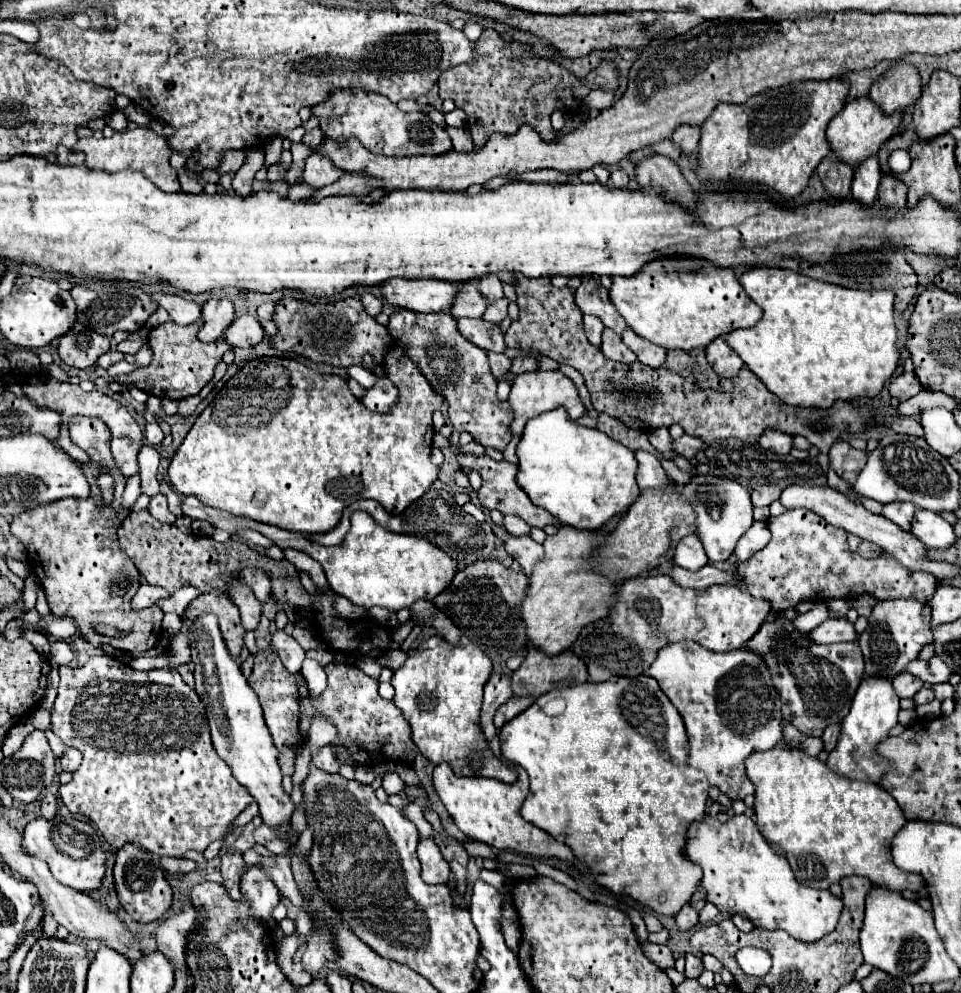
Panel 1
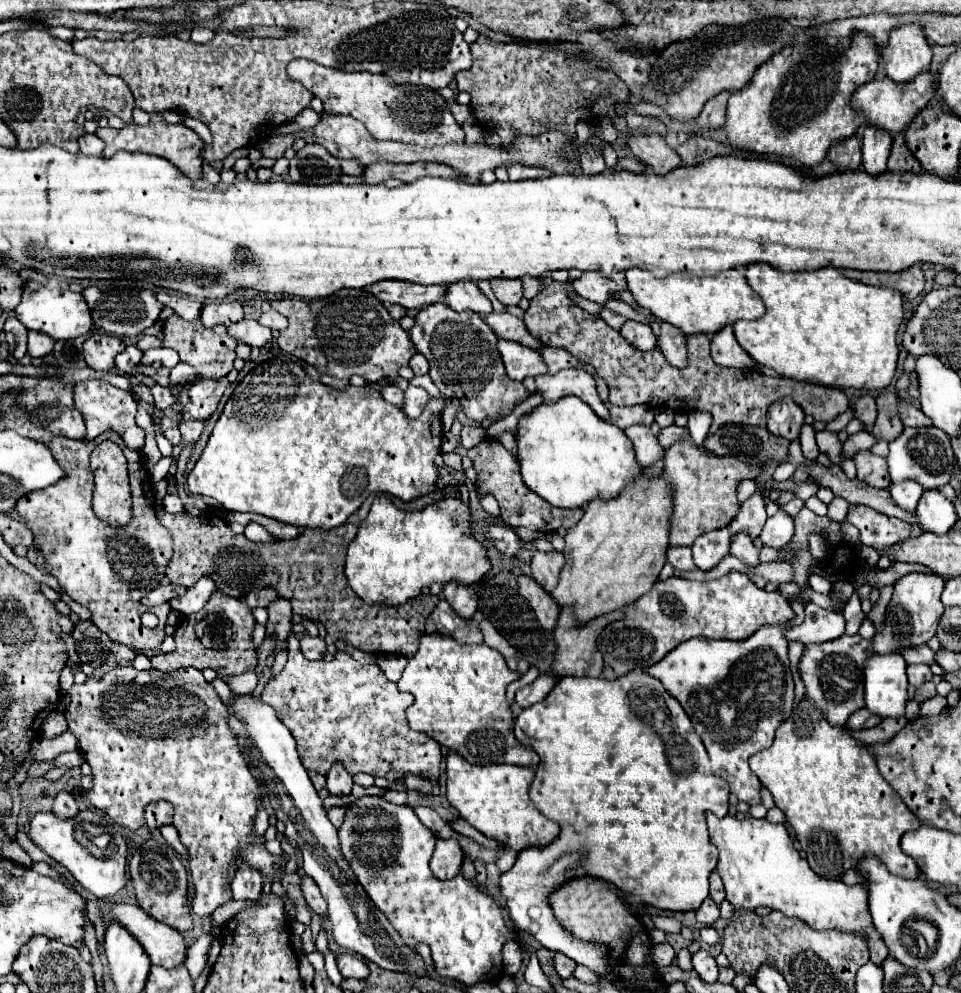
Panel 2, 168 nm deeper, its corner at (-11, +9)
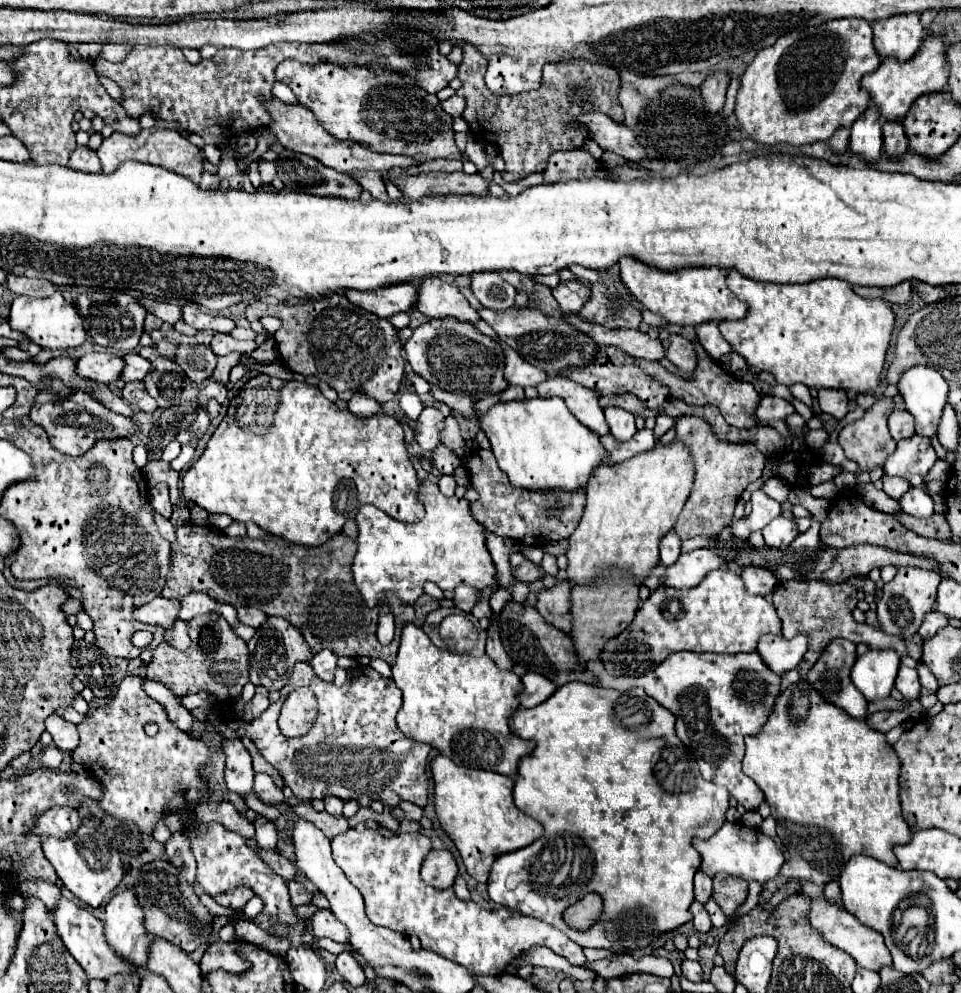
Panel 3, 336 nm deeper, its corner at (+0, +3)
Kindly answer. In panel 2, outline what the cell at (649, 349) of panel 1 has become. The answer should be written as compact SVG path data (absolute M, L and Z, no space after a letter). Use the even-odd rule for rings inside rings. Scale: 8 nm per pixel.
M660 324L660 338L658 338L660 352L666 354L668 362L676 368L688 366L688 350L686 350L686 334L672 324Z

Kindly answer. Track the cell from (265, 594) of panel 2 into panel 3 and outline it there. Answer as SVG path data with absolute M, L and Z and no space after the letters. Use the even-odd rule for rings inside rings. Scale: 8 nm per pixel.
M245 606L245 608L239 608L237 610L237 616L243 624L247 626L253 626L253 628L259 628L265 620L267 620L267 614L259 608L251 608L251 606Z

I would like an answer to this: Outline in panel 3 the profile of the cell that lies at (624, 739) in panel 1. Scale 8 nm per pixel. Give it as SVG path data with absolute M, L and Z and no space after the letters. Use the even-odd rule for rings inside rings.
M569 682L569 684L563 684L561 688L557 688L553 692L553 696L549 696L539 706L529 708L529 710L519 708L511 716L509 726L515 736L535 742L533 754L519 762L513 800L519 810L523 810L525 814L533 816L537 822L543 824L545 834L541 840L543 848L521 848L521 850L515 850L513 854L503 854L495 860L491 874L489 874L489 882L487 882L489 898L509 910L521 912L521 914L537 918L537 920L545 920L553 928L565 932L581 948L607 948L613 952L625 952L627 948L643 948L651 942L651 936L659 936L663 932L669 932L669 930L689 922L691 920L689 906L695 900L693 876L701 866L701 856L695 852L691 840L693 840L693 836L707 838L717 828L721 828L721 824L725 822L725 812L729 808L729 794L725 792L725 788L703 780L703 776L699 774L697 762L691 756L687 756L683 742L675 734L675 716L667 708L657 704L651 696L647 696L643 688L631 688L627 692L619 692L619 690L609 690L609 688L601 688L601 686L593 686L593 684L585 684L585 682ZM587 892L599 892L603 896L603 914L601 914L599 922L593 928L589 928L587 932L575 932L563 922L559 910L563 910L565 906L583 898Z

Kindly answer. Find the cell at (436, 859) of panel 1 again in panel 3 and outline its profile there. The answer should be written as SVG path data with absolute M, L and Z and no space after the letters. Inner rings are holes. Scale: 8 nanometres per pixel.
M431 850L421 866L421 878L433 888L451 888L457 876L457 864L449 850Z

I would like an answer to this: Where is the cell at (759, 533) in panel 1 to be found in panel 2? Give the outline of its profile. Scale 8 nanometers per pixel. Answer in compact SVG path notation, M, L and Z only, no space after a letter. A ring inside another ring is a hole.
M778 510L774 516L770 516L764 524L764 530L760 534L760 540L764 546L770 548L782 548L786 546L794 536L794 520L784 510Z

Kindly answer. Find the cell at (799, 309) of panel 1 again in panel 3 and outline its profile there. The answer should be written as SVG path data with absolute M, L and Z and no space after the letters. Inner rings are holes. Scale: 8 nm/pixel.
M729 270L727 286L737 298L747 302L749 312L743 320L719 322L719 330L731 344L731 348L741 354L751 368L771 372L777 382L787 386L801 382L817 390L835 388L855 394L877 390L895 324L895 316L887 302L883 302L881 298L861 298L851 290L847 282L841 282L837 278L821 278L807 284L773 284L753 282L741 276L741 272Z

